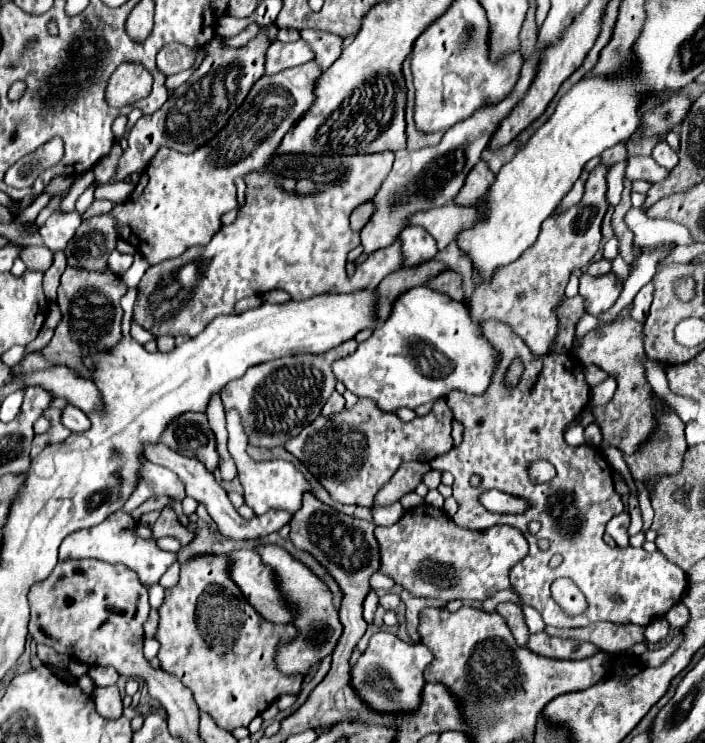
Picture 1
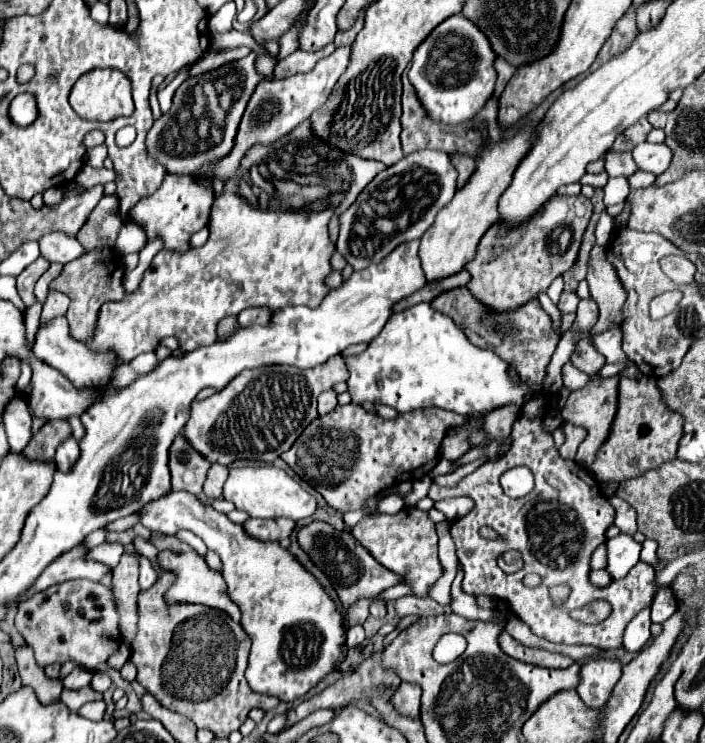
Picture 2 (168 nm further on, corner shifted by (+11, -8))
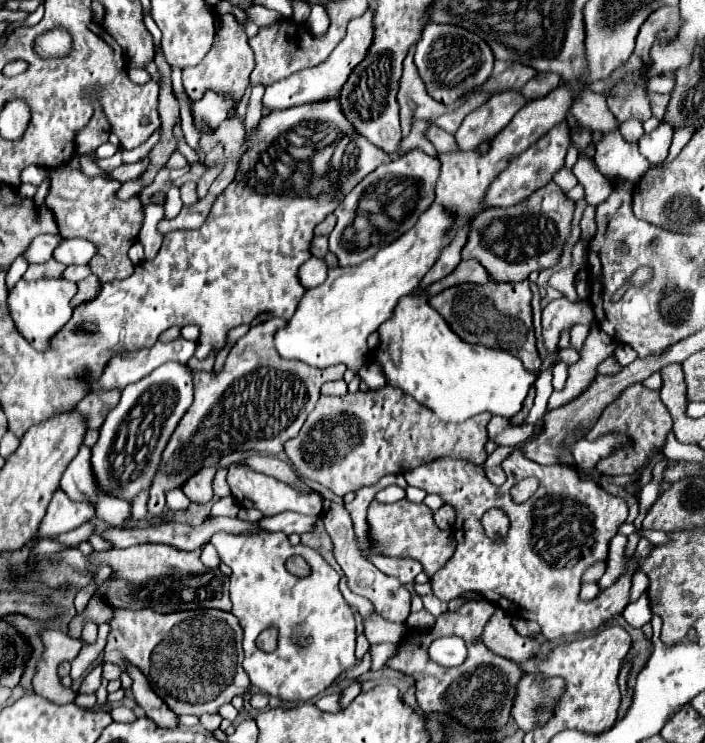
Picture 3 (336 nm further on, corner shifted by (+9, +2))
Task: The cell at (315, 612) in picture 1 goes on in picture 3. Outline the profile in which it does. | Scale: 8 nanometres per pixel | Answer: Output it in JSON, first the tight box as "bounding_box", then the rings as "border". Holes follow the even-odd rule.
{"bounding_box":[211,529,355,701],"border":[[[265,529],[249,531],[249,533],[227,533],[217,531],[211,537],[213,547],[217,549],[221,561],[231,567],[231,613],[239,619],[243,627],[243,669],[249,675],[249,681],[267,695],[279,697],[283,701],[309,701],[325,691],[345,669],[355,665],[355,619],[351,607],[345,603],[339,591],[339,573],[327,565],[327,561],[311,547],[299,543],[299,555],[311,567],[307,577],[297,577],[287,571],[285,563],[289,557],[297,553],[285,533],[271,533]],[[267,627],[275,627],[279,631],[279,643],[273,653],[265,653],[255,645],[255,639]]]}

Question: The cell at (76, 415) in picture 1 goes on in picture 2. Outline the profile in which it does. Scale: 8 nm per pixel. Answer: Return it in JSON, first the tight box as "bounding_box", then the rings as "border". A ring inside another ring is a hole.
{"bounding_box":[55,437,79,471],"border":[[[71,437],[67,439],[59,449],[57,449],[57,455],[55,455],[55,463],[61,471],[69,471],[69,467],[73,467],[73,463],[77,461],[77,455],[79,455],[79,445],[77,441]]]}

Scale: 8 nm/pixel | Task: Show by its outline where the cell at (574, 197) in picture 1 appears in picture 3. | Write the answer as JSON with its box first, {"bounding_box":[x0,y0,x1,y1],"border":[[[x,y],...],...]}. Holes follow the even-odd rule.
{"bounding_box":[553,167,577,191],"border":[[[563,167],[563,169],[559,169],[555,175],[553,175],[553,181],[563,189],[563,191],[571,191],[575,185],[577,185],[577,179],[575,179],[575,175],[567,169],[567,167]]]}

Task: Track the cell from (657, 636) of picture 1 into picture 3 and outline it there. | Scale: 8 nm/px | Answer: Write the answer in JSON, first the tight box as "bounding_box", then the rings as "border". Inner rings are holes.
{"bounding_box":[623,591,651,629],"border":[[[643,591],[643,595],[635,603],[627,605],[627,609],[623,611],[623,617],[631,627],[637,627],[637,629],[641,629],[645,623],[651,621],[651,607],[649,607],[647,591]]]}

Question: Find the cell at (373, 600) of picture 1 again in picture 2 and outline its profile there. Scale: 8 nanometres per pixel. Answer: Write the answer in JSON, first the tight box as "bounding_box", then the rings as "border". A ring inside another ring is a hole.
{"bounding_box":[347,625,365,649],"border":[[[361,625],[357,627],[351,627],[349,633],[347,633],[347,647],[355,647],[355,649],[361,649],[361,645],[365,643],[365,631]]]}

